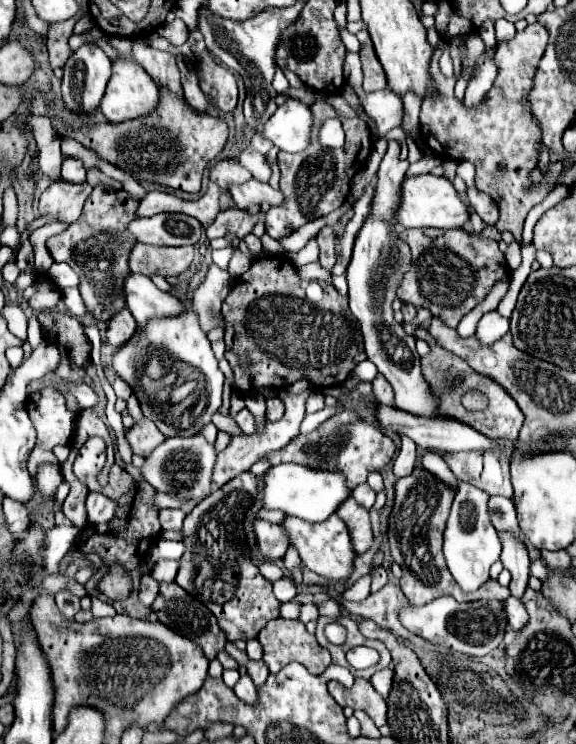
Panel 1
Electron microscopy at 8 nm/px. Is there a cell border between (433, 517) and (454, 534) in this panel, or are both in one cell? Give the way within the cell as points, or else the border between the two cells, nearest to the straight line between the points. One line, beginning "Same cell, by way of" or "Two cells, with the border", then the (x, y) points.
Two cells, with the border (456, 488), (456, 495), (443, 533), (442, 550), (447, 569), (451, 572), (456, 584), (465, 593), (478, 591), (490, 580)

